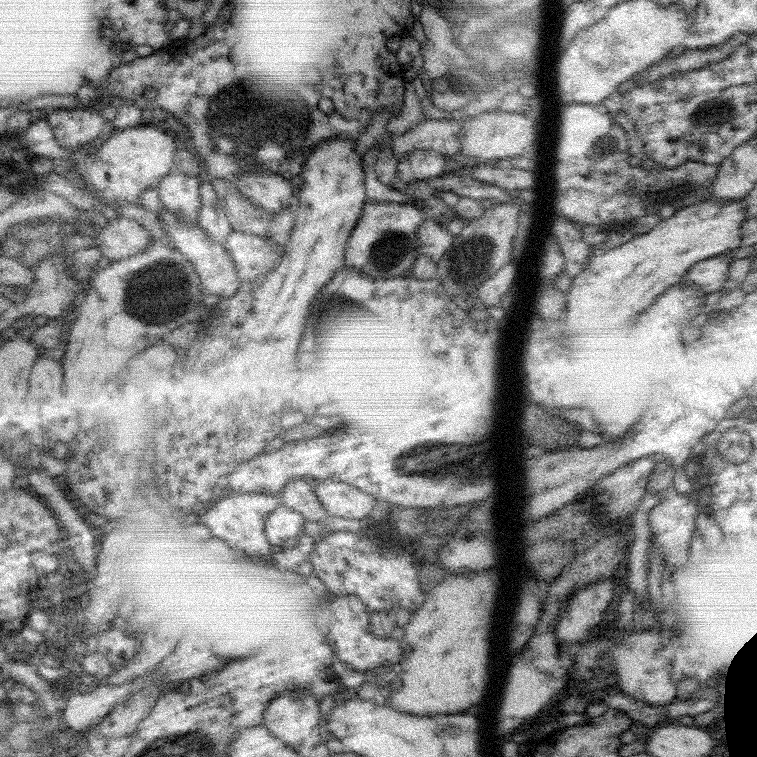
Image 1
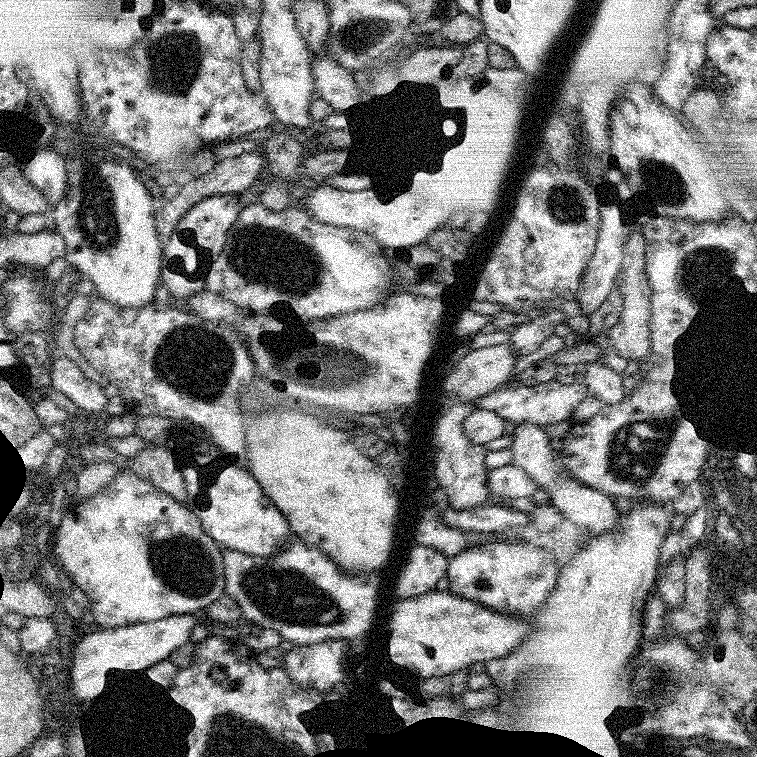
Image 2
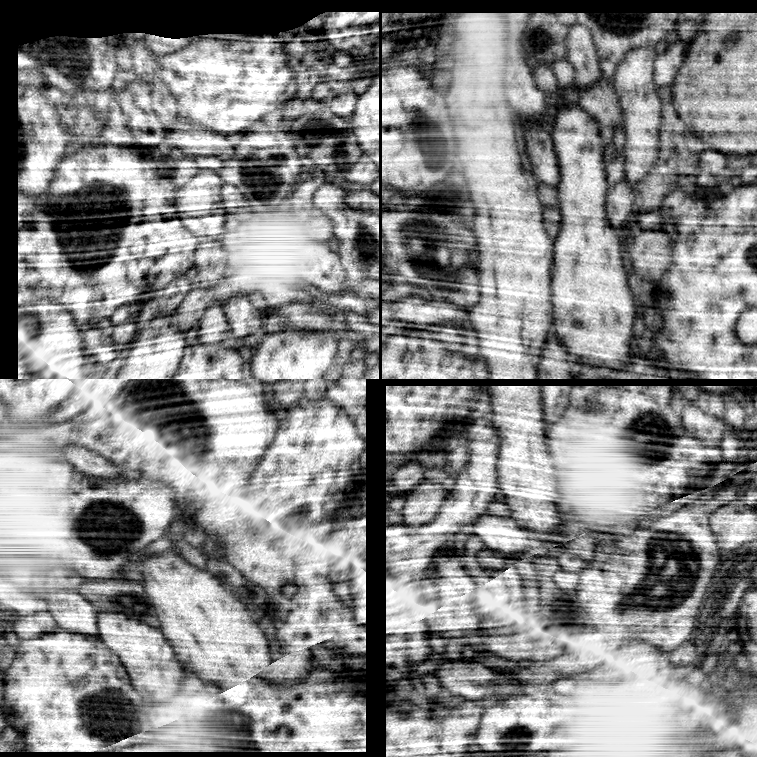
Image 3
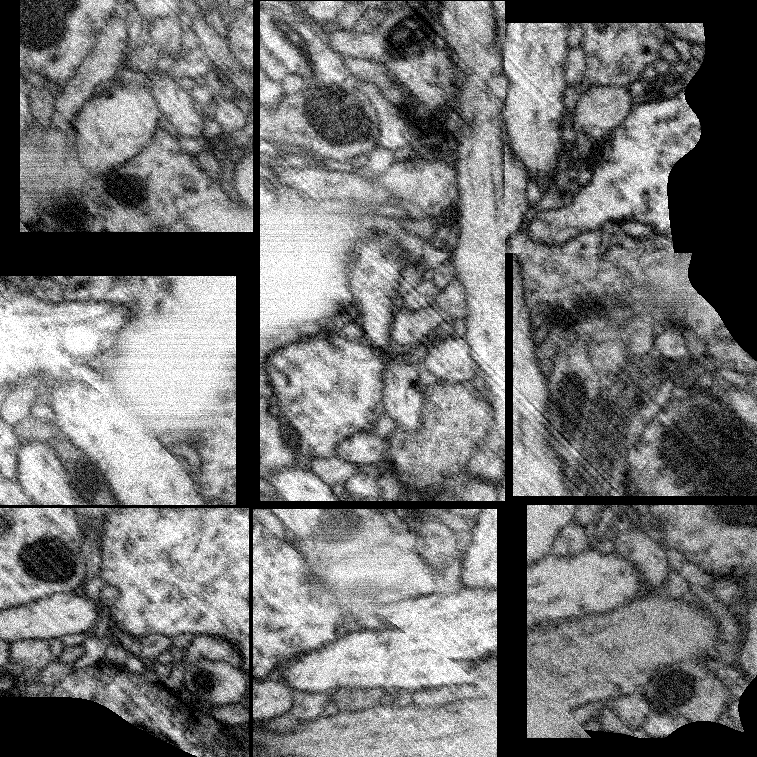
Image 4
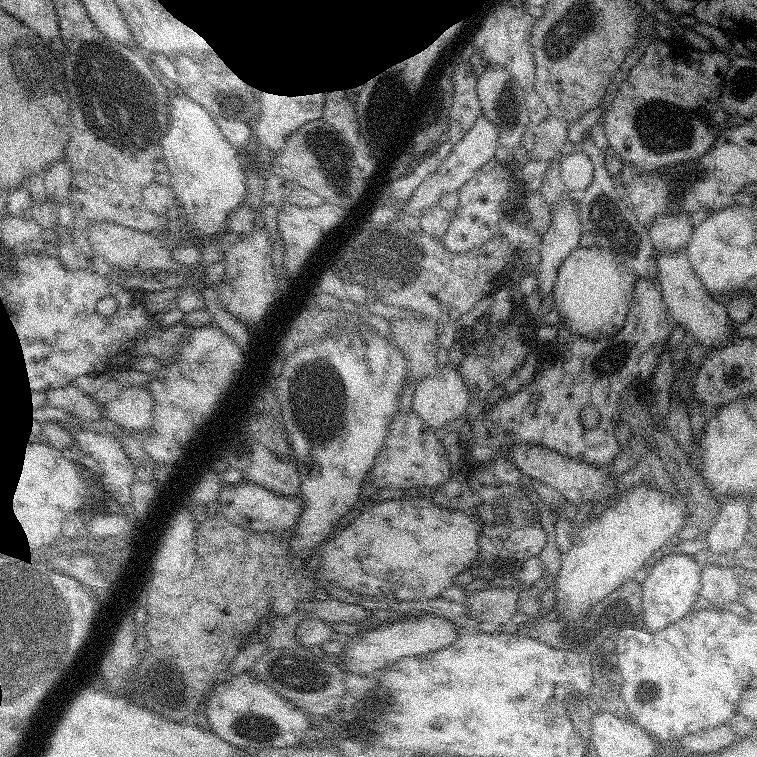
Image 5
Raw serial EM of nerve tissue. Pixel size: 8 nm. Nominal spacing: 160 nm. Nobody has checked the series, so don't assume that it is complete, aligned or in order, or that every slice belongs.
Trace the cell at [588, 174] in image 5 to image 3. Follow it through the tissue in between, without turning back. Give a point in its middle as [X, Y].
[199, 203]

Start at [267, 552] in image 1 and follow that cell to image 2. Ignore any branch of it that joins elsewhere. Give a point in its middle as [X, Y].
[546, 402]

